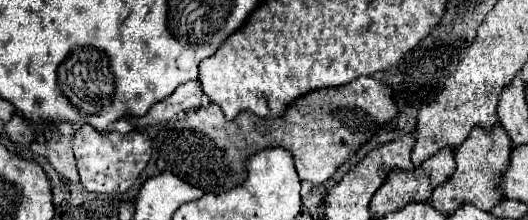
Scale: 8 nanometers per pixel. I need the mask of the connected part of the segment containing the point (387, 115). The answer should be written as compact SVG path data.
M360 76L338 88L314 90L290 104L280 118L256 118L250 112L240 112L228 122L216 104L208 104L158 132L154 138L156 166L204 192L218 194L246 180L246 158L258 150L284 148L294 156L300 180L318 186L332 178L334 172L394 116L396 102L392 88L370 76Z

